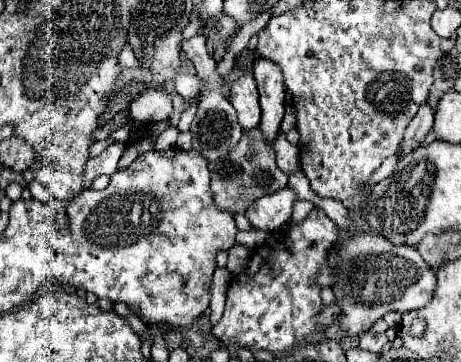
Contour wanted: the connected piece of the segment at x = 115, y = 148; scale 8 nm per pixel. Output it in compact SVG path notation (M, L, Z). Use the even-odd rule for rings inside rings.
M112 143L110 147L106 147L98 157L90 159L86 163L86 181L84 181L84 189L90 187L92 179L98 175L112 175L118 169L118 161L124 155L126 143Z

